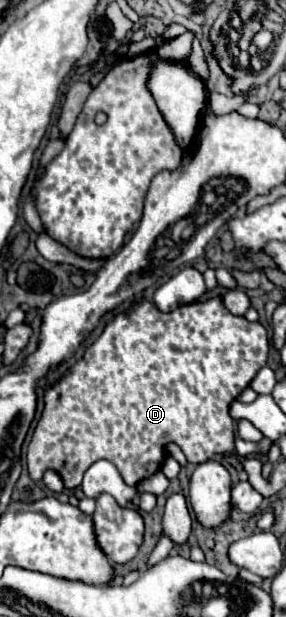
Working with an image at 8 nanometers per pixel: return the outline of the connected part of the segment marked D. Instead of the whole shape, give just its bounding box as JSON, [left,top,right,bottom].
[27,297,269,489]

